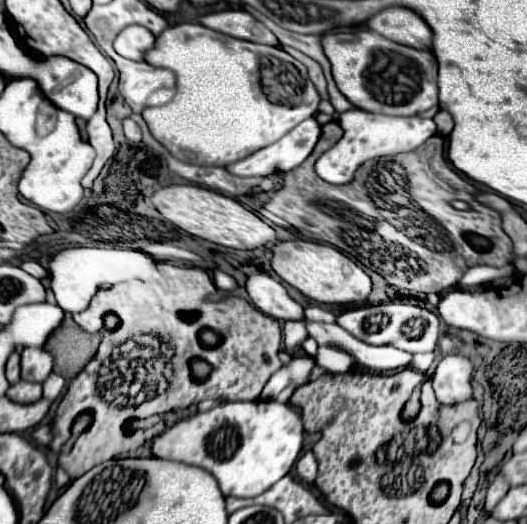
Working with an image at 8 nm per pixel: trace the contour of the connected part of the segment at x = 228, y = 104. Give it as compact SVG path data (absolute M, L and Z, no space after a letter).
M181 23L165 29L157 45L145 53L145 61L171 69L177 75L177 93L165 107L143 109L151 135L177 159L195 165L225 167L257 149L281 139L293 125L317 113L319 95L301 69L305 89L297 87L291 105L275 105L261 91L261 59L285 53L281 47L233 39L199 23Z

